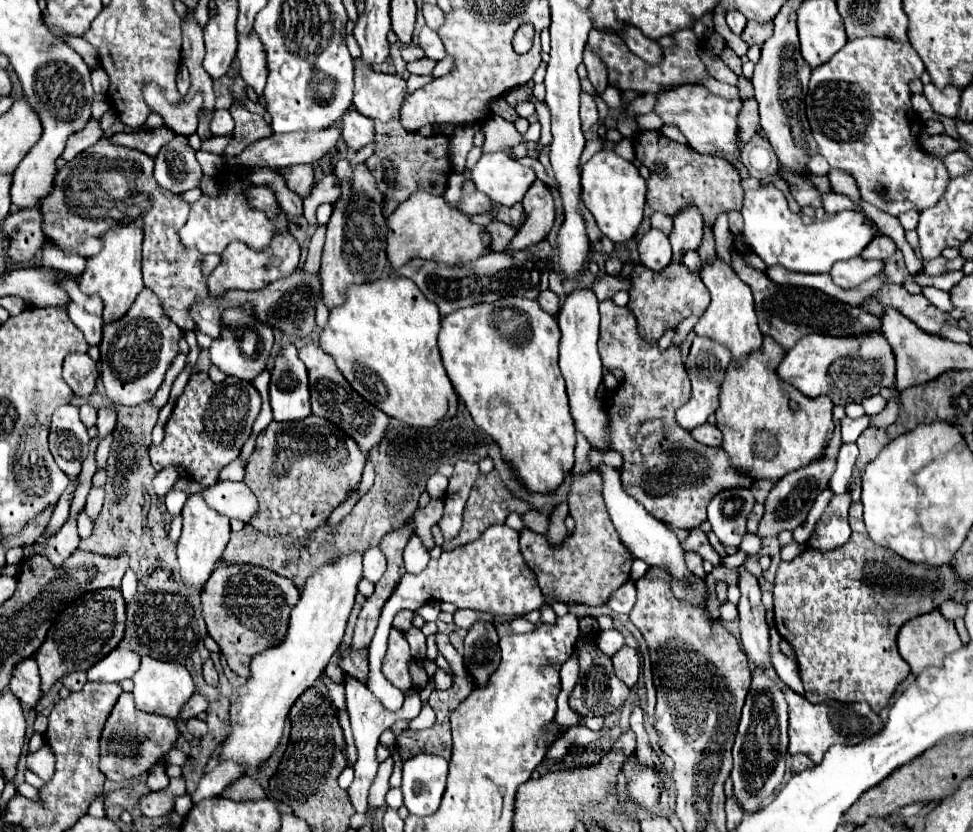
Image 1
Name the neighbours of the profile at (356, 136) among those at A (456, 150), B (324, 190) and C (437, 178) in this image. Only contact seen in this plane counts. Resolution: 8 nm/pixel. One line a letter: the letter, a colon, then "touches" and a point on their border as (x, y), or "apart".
A: apart
B: apart
C: touches (374, 128)

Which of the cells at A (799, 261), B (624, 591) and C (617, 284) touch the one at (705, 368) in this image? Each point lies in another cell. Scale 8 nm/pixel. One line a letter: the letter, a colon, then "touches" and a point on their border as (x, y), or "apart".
A: apart
B: apart
C: apart

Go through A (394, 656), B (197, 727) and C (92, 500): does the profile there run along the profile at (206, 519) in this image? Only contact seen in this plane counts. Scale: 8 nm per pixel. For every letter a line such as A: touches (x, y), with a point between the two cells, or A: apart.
A: apart
B: apart
C: apart

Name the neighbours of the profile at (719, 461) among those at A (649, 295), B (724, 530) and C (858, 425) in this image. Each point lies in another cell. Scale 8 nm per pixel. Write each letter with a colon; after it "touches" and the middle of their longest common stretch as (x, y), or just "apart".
A: touches (637, 328)
B: touches (719, 490)
C: apart

